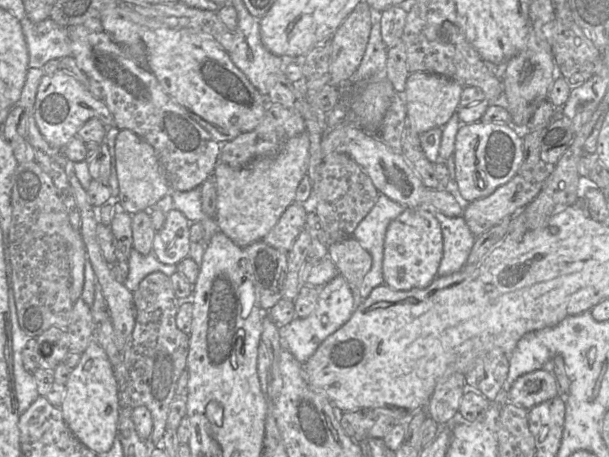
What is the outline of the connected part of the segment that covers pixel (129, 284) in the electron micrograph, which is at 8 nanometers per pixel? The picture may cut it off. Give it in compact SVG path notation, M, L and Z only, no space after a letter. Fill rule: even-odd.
M133 248L130 251L128 265L129 272L124 285L131 292L134 292L140 282L150 273L162 272L170 277L177 271L177 265L163 264L154 253L143 255Z

